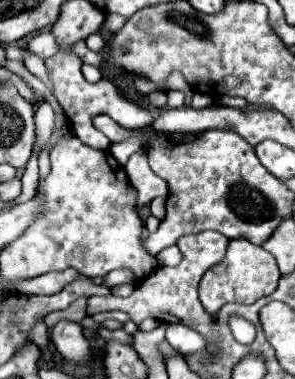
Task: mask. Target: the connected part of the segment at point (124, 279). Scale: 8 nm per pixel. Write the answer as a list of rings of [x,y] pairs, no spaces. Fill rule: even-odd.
[[[119,268],[109,272],[109,274],[103,278],[103,286],[111,288],[111,286],[119,286],[119,284],[129,283],[134,280],[135,276],[131,270]]]

